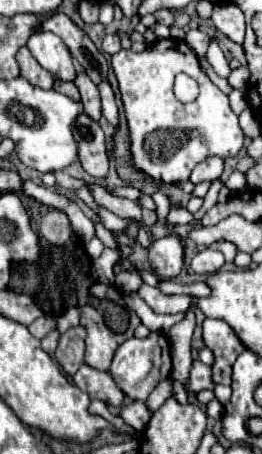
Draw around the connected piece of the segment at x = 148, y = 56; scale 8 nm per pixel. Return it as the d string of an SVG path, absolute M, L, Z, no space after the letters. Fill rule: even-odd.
M161 39L149 49L135 53L121 49L111 57L123 109L129 129L131 163L143 175L163 183L187 181L193 167L207 157L235 157L243 147L243 131L237 115L229 107L227 95L213 85L203 73L197 55L185 41ZM177 73L187 73L199 83L199 97L193 103L181 103L173 95L173 79Z

